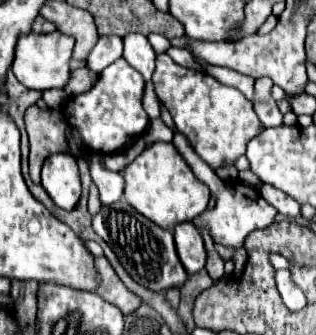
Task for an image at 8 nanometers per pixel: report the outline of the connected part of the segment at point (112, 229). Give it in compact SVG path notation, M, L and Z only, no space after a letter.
M124 198L118 200L116 204L102 206L100 212L92 218L92 226L94 226L94 232L114 250L114 254L120 258L126 272L138 284L154 292L164 292L168 288L182 286L186 282L188 274L176 254L172 232L160 228L152 220L138 214Z

